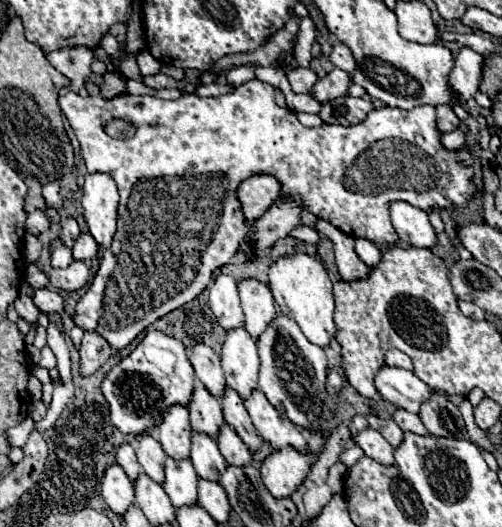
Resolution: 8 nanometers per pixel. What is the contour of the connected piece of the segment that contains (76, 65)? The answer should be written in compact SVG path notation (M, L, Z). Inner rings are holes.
M64 47L52 53L46 53L48 61L70 79L68 87L60 89L60 95L66 95L68 91L74 91L78 95L86 93L86 79L90 75L90 63L94 59L94 51L88 47Z

